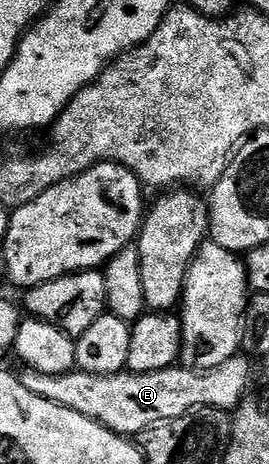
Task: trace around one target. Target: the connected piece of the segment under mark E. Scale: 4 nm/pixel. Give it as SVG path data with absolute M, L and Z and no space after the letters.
M240 353L208 371L186 365L166 367L153 373L133 373L124 369L115 375L85 373L78 369L60 375L27 371L22 381L29 393L37 393L37 397L45 397L45 401L53 401L53 405L73 409L73 413L81 413L81 417L89 417L118 435L139 437L159 423L168 423L200 407L234 412L253 387L250 362L246 354Z

